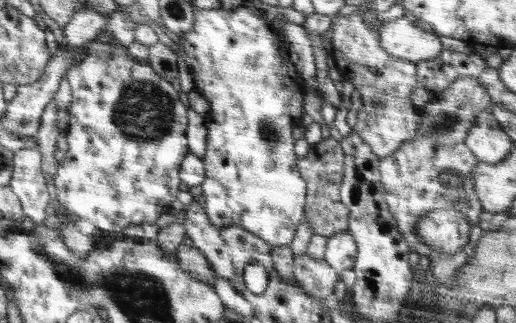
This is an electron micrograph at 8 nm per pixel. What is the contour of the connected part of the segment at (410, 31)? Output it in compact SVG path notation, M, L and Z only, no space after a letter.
M405 16L380 26L380 45L388 54L412 62L436 58L441 52L440 36Z

